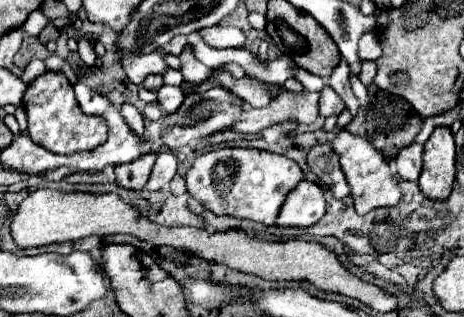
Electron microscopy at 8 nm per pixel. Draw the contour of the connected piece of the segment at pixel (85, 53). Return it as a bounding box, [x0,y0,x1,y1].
[77,38,95,64]

